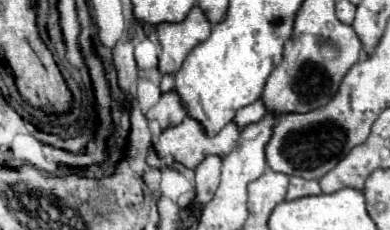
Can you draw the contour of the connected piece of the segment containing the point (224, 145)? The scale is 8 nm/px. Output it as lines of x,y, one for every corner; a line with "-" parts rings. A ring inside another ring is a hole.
186,117
180,125
162,131
156,143
156,151
160,157
170,155
184,167
196,169
198,163
202,163
202,159
208,155
226,157
236,147
238,135
238,127
228,123
220,133
208,137
198,121

